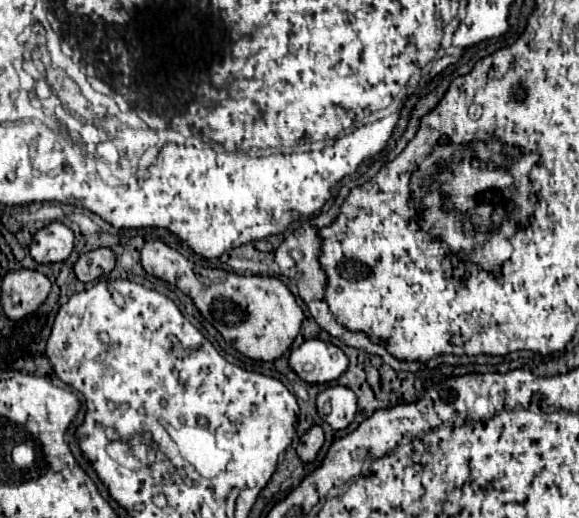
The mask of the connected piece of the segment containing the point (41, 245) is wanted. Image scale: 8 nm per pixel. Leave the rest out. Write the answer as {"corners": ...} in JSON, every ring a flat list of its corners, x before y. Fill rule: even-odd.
{"corners":[[54,221,36,231,30,245,30,255,38,263,58,263,70,257,72,247,74,247,72,229,60,221]]}

